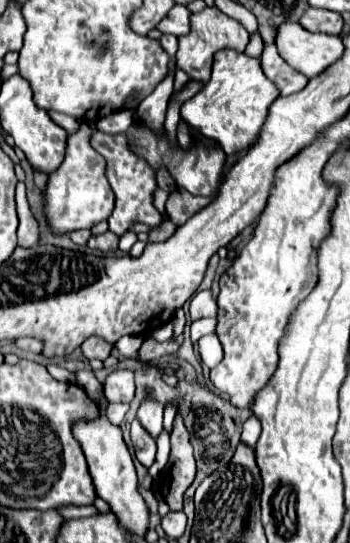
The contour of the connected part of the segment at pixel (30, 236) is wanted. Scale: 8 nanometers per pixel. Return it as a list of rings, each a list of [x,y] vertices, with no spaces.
[[[17,184],[17,214],[19,214],[19,230],[17,230],[17,244],[21,248],[31,248],[39,242],[39,226],[33,214],[29,212],[29,204],[25,198],[25,184]]]

